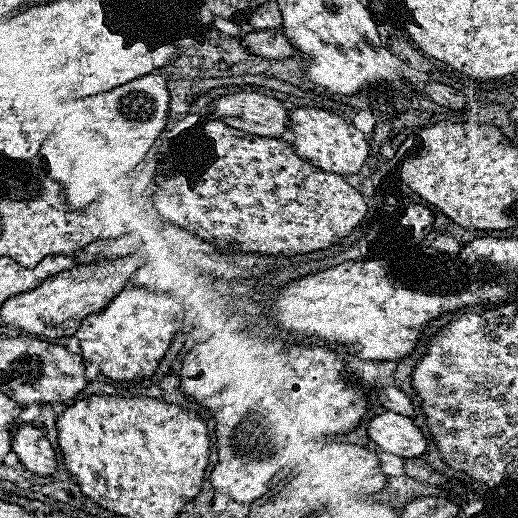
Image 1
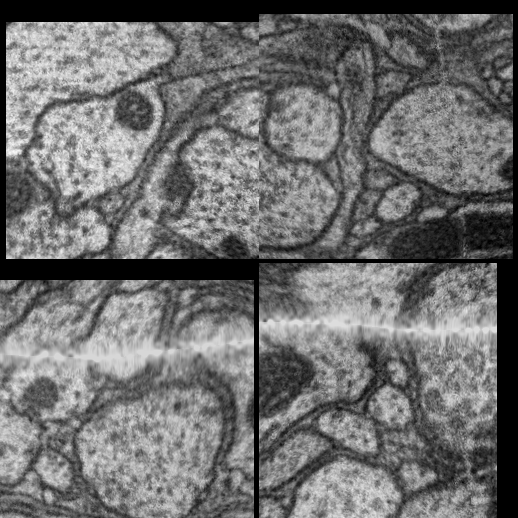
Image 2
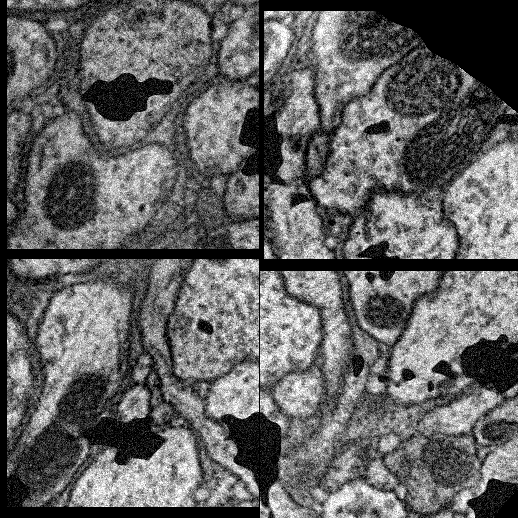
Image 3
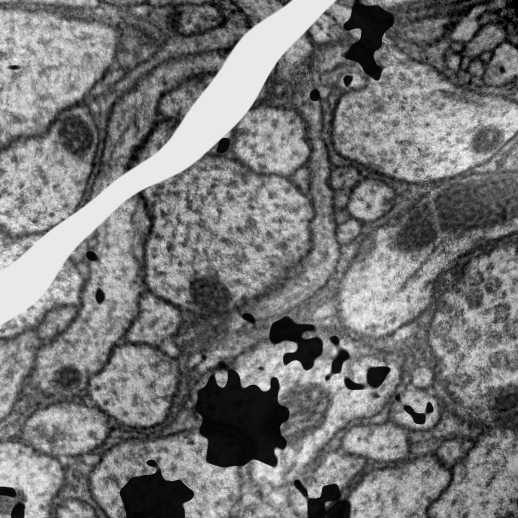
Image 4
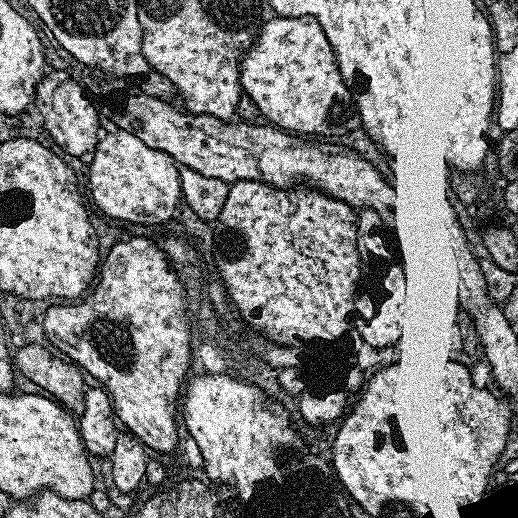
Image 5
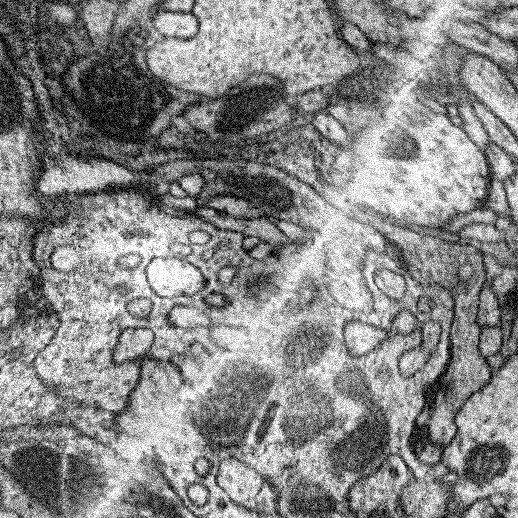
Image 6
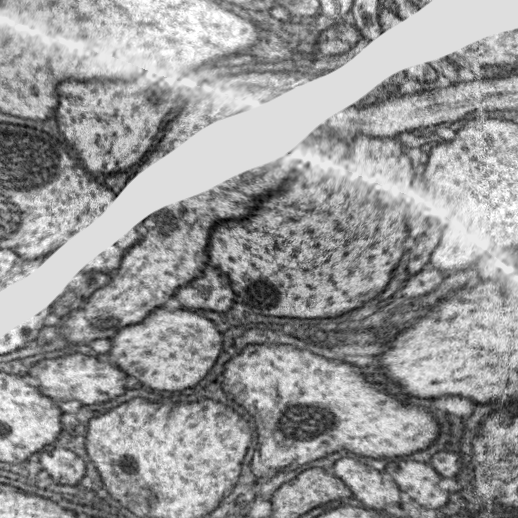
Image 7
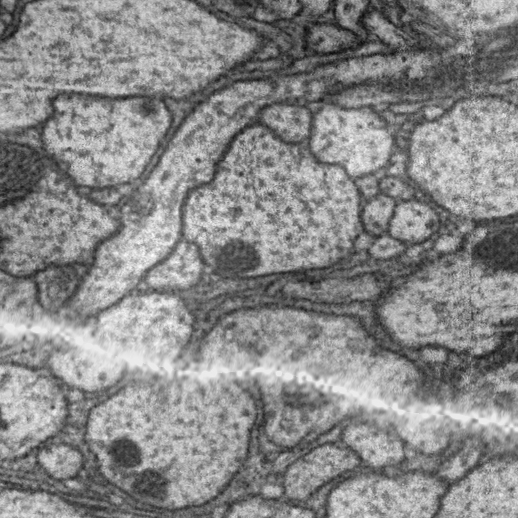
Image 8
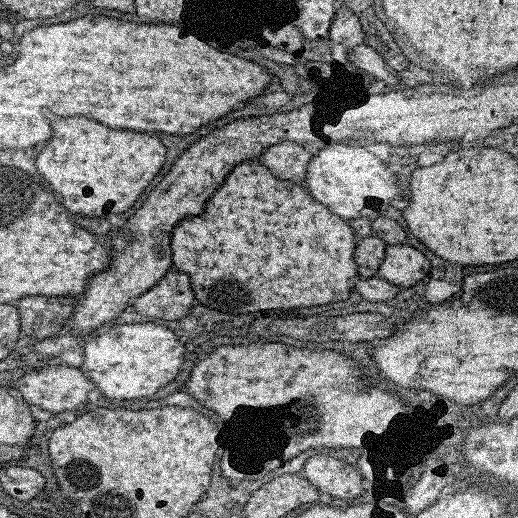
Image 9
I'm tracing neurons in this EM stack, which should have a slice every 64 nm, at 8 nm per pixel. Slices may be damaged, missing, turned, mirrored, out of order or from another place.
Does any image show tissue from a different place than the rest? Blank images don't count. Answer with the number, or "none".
6

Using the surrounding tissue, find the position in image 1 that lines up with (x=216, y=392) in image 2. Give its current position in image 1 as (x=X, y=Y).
(x=209, y=416)

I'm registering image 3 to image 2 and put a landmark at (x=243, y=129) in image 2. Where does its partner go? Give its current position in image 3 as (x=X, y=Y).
(x=297, y=372)

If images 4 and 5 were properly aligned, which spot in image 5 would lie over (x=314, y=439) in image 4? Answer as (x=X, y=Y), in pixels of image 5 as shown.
(x=85, y=358)

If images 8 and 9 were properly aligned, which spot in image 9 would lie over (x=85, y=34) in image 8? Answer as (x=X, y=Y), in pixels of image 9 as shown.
(x=83, y=63)

